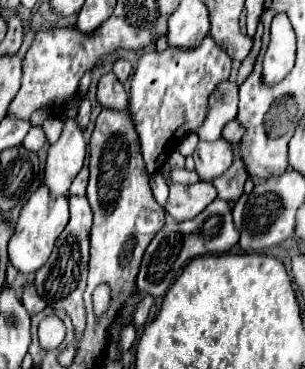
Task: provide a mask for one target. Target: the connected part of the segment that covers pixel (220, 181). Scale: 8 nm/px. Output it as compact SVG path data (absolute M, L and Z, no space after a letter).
M236 155L232 167L224 175L216 177L212 183L214 183L214 187L218 187L218 197L220 199L224 199L224 201L236 201L242 195L246 179L248 179L246 165L244 165L242 157Z

